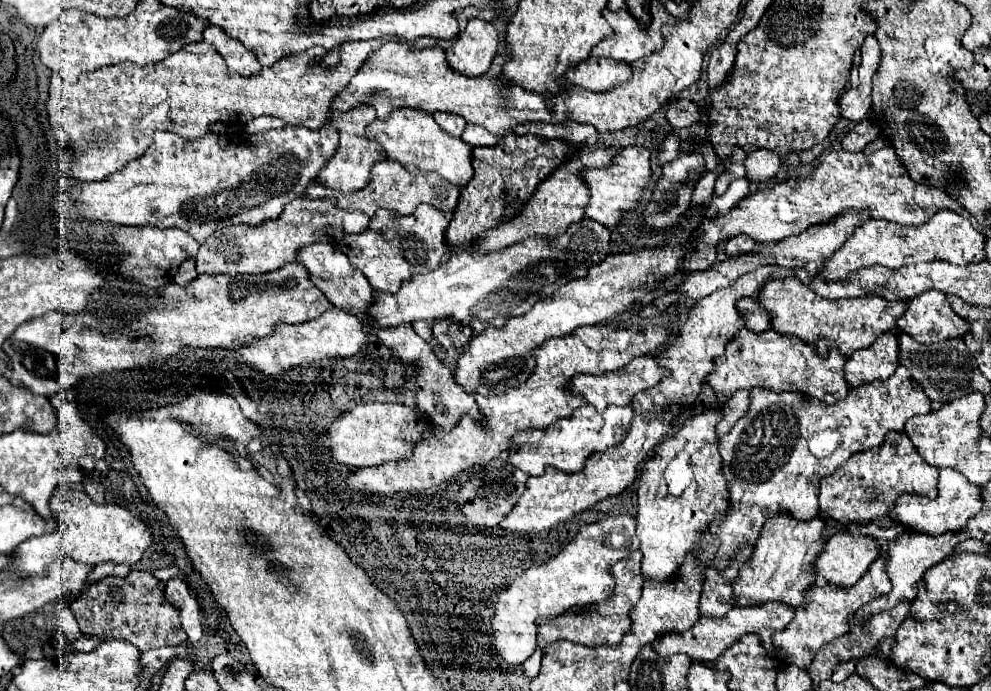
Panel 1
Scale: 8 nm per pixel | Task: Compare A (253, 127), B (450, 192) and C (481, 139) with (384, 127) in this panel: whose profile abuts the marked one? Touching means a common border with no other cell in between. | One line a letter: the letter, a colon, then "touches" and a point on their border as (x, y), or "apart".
A: apart
B: touches (424, 171)
C: touches (466, 142)

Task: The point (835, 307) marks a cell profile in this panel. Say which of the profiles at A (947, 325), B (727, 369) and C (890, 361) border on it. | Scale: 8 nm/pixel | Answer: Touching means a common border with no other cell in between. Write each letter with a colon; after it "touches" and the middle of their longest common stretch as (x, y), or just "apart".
A: touches (900, 315)
B: touches (809, 344)
C: touches (871, 344)

